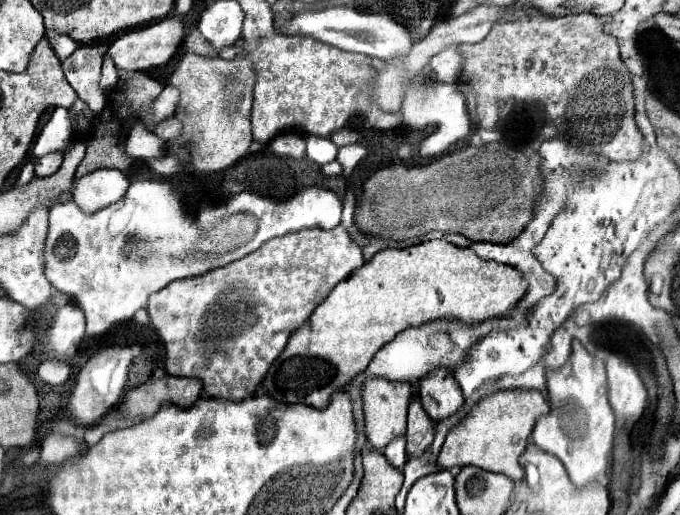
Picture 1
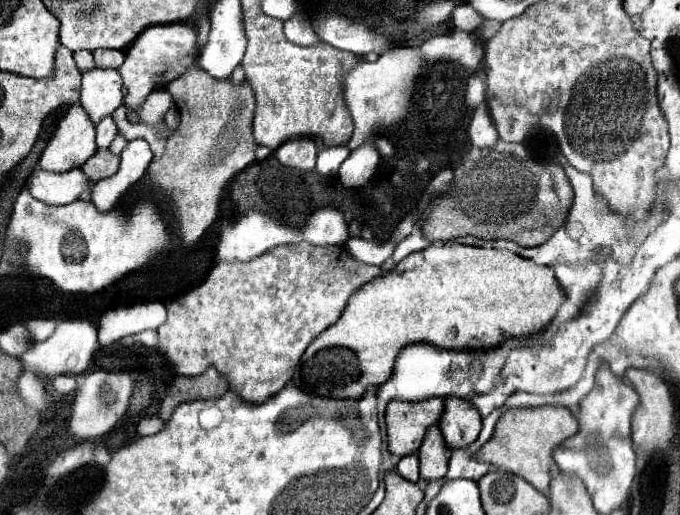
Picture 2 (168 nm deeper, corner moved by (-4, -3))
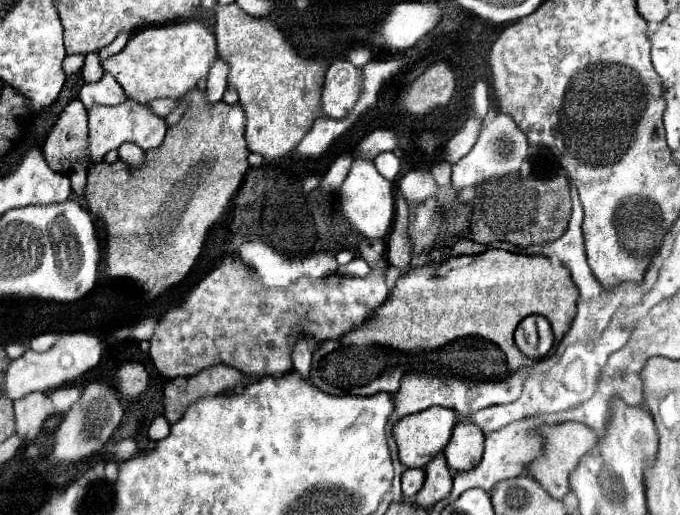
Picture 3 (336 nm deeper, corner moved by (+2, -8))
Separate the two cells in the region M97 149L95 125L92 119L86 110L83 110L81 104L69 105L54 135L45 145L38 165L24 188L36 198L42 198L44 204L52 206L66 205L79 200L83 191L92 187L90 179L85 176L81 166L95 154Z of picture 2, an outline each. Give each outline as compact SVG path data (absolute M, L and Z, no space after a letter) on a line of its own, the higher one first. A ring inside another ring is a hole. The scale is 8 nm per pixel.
M81 104L69 105L66 108L65 115L58 123L54 135L45 145L37 166L41 170L49 172L69 172L69 170L81 168L95 154L97 149L95 125L92 119L86 113L86 110L83 110Z
M81 168L69 172L49 172L34 169L25 189L36 198L42 198L44 204L59 206L79 200L83 191L90 190L92 183Z

